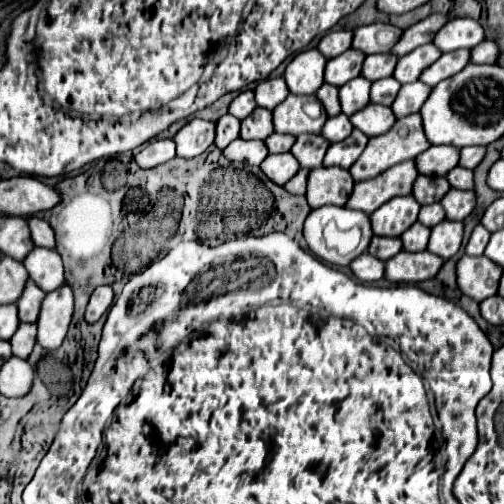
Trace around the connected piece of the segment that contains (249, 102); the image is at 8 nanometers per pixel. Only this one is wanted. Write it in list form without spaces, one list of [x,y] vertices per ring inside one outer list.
[[[243,90],[243,92],[231,102],[229,114],[233,114],[233,116],[239,118],[239,120],[243,120],[243,118],[247,118],[255,108],[257,108],[257,102],[255,102],[255,98],[253,98],[253,90]]]

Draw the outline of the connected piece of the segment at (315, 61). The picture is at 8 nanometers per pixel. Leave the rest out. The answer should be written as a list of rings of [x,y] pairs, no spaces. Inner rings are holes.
[[[317,48],[297,54],[285,70],[285,82],[289,86],[289,92],[315,94],[325,82],[323,78],[325,64],[327,64],[327,58]]]

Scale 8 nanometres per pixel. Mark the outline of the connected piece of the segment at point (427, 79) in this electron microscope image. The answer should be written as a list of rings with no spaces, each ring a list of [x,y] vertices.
[[[467,48],[447,52],[437,62],[433,62],[427,70],[423,70],[419,80],[429,86],[437,86],[441,80],[451,78],[453,74],[461,72],[469,62],[471,62],[471,50],[467,50]]]

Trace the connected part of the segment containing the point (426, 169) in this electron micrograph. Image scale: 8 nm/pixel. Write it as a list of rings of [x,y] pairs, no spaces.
[[[431,146],[417,156],[417,168],[425,176],[447,176],[459,164],[459,148]]]

